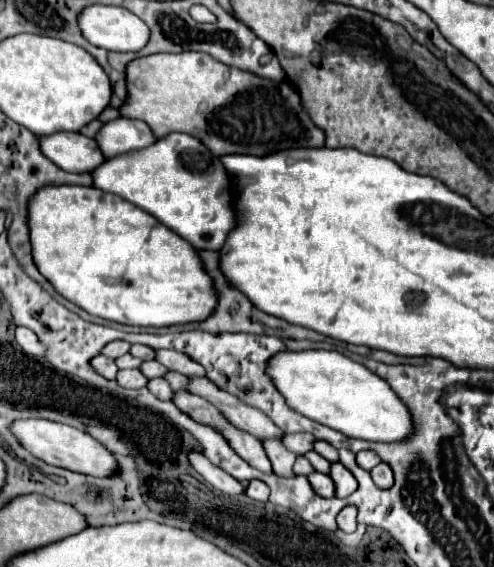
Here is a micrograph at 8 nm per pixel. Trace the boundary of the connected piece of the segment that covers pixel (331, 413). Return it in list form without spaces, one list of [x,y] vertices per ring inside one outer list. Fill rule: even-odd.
[[[284,350],[266,362],[266,372],[286,404],[298,414],[312,418],[348,438],[372,442],[396,442],[412,432],[408,408],[392,388],[366,366],[332,350]]]

